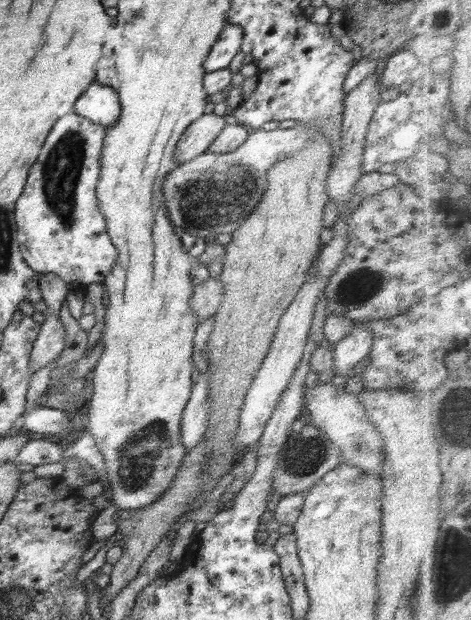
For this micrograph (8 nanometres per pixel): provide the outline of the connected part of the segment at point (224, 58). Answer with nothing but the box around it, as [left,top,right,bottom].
[204,25,243,72]

